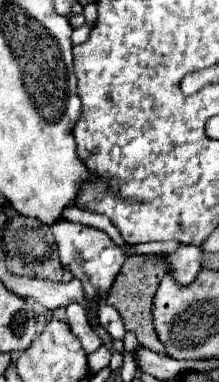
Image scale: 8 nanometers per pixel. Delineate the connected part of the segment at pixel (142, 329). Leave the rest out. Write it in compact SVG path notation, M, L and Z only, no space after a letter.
M136 254L136 256L128 256L126 262L122 264L122 270L118 272L110 292L108 292L108 300L106 304L116 308L124 320L126 330L134 332L140 346L158 352L160 356L166 356L164 344L160 342L156 330L154 330L154 318L152 318L152 300L154 294L158 290L158 284L162 280L162 276L168 272L168 260L160 254Z

